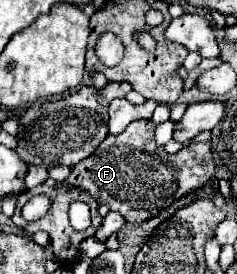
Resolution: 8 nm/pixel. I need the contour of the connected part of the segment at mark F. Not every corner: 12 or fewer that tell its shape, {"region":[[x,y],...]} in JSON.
{"region":[[152,120],[110,134],[64,184],[138,224],[216,174],[212,144],[168,154]]}

